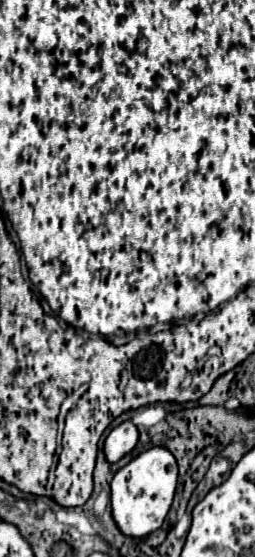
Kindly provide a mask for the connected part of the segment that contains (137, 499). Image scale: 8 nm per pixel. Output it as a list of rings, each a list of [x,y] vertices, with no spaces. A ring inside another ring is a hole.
[[[152,447],[134,457],[128,465],[116,471],[112,479],[112,515],[118,529],[130,537],[144,537],[156,531],[168,509],[178,485],[178,463],[166,447]]]

